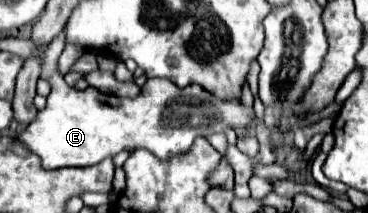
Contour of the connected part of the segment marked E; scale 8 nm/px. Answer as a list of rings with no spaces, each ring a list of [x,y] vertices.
[[[65,28],[49,42],[49,46],[43,46],[43,50],[41,50],[41,54],[43,54],[41,56],[41,78],[45,82],[49,82],[49,86],[51,86],[51,94],[47,96],[47,106],[37,114],[35,122],[29,124],[19,136],[19,140],[41,158],[43,168],[47,168],[47,170],[67,168],[67,166],[75,166],[75,168],[95,166],[101,160],[119,154],[121,150],[137,150],[137,148],[145,148],[165,160],[165,158],[175,156],[177,152],[187,152],[187,148],[199,136],[207,138],[215,132],[225,132],[229,128],[245,130],[255,120],[253,106],[245,106],[241,102],[241,98],[225,100],[225,98],[219,98],[219,96],[207,92],[199,84],[189,84],[185,88],[179,88],[171,80],[165,80],[165,78],[149,78],[141,86],[143,92],[139,92],[139,96],[135,96],[135,98],[105,94],[93,86],[87,86],[85,90],[75,90],[71,86],[67,86],[67,82],[63,80],[63,74],[57,68],[57,58],[63,52],[63,48],[65,48]]]

